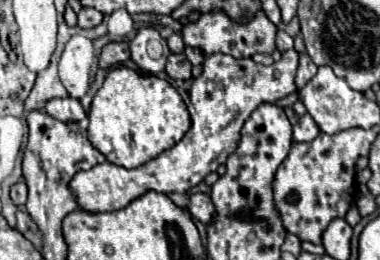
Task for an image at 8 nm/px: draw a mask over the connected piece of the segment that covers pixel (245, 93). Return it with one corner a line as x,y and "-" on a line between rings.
296,50
282,52
282,58
272,66
256,64
252,58
234,60
224,54
206,56
202,76
192,80
190,88
192,126
184,134
184,138
176,146
164,150
150,162
132,170
104,162
96,164
86,172
78,172
70,182
70,190
76,198
76,204
92,214
112,212
128,206
134,198
146,194
148,190
170,194
170,192
188,192
190,188
198,186
206,178
206,174
214,172
220,164
226,162
228,154
236,150
240,126
246,122
252,110
256,110
264,102
274,102
278,98
296,92
294,84
296,68
298,68

